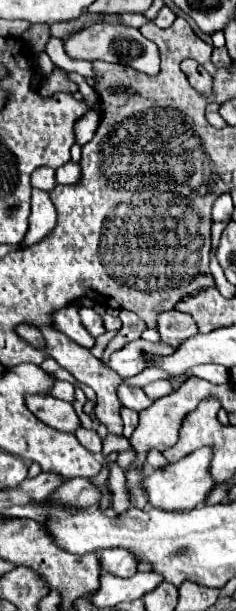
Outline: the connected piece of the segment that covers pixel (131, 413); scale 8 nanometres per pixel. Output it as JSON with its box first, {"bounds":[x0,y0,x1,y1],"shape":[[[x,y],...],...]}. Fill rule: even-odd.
{"bounds":[122,408,138,438],"shape":[[[122,408],[122,420],[124,420],[124,436],[130,438],[132,432],[136,430],[138,426],[138,412],[136,410],[130,410],[130,408]]]}

